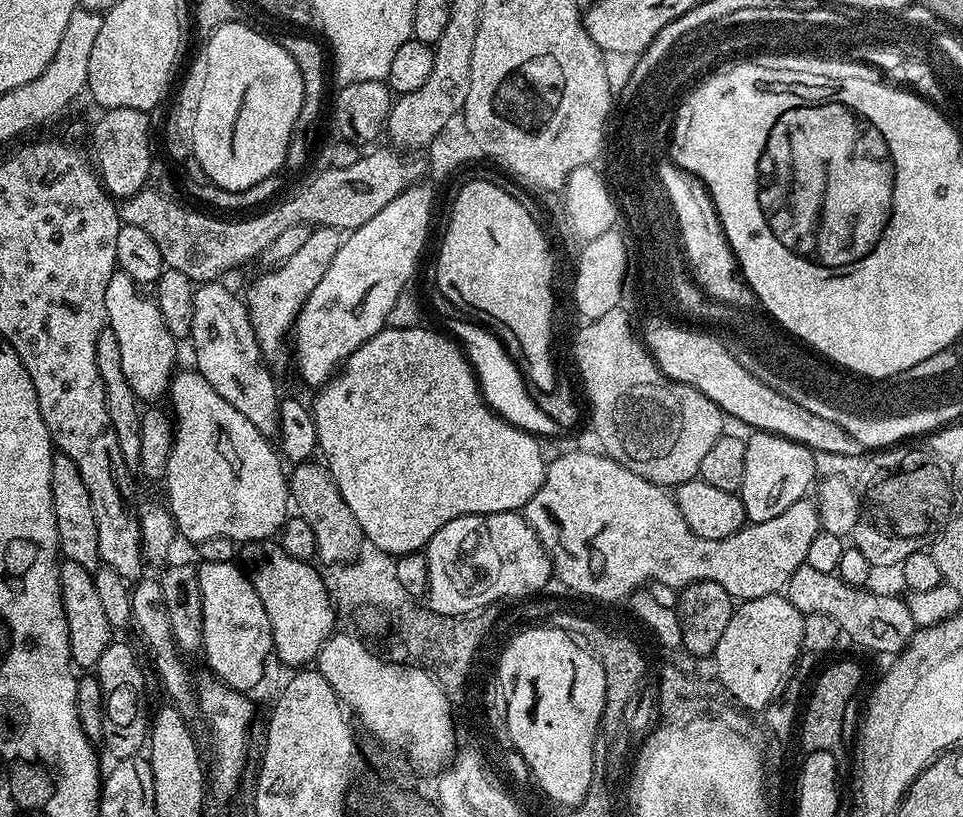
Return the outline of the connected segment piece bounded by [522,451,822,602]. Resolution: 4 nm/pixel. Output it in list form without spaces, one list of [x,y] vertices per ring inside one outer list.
[[[599,451],[596,452],[564,452],[553,464],[551,461],[547,465],[542,486],[538,486],[534,498],[530,498],[530,502],[524,505],[522,509],[524,520],[534,530],[534,534],[540,539],[542,546],[548,552],[548,557],[552,559],[555,579],[557,581],[560,579],[570,591],[577,592],[580,596],[589,596],[592,600],[623,600],[624,602],[634,592],[651,584],[665,584],[681,590],[694,583],[714,582],[722,586],[722,589],[726,590],[726,594],[731,596],[733,601],[743,602],[763,596],[777,595],[790,582],[790,574],[794,574],[794,570],[798,570],[798,566],[808,563],[810,542],[814,542],[814,538],[822,530],[819,507],[813,501],[811,504],[811,499],[805,498],[794,502],[794,506],[790,506],[790,510],[782,510],[782,514],[778,514],[774,518],[766,518],[766,522],[745,523],[744,527],[726,538],[718,538],[717,540],[702,538],[698,534],[694,534],[694,530],[690,530],[690,526],[686,526],[686,518],[682,518],[682,510],[678,510],[675,499],[665,489],[654,482],[646,482],[646,478],[638,478],[638,474],[626,470],[626,466],[614,462],[609,456],[605,456]]]

